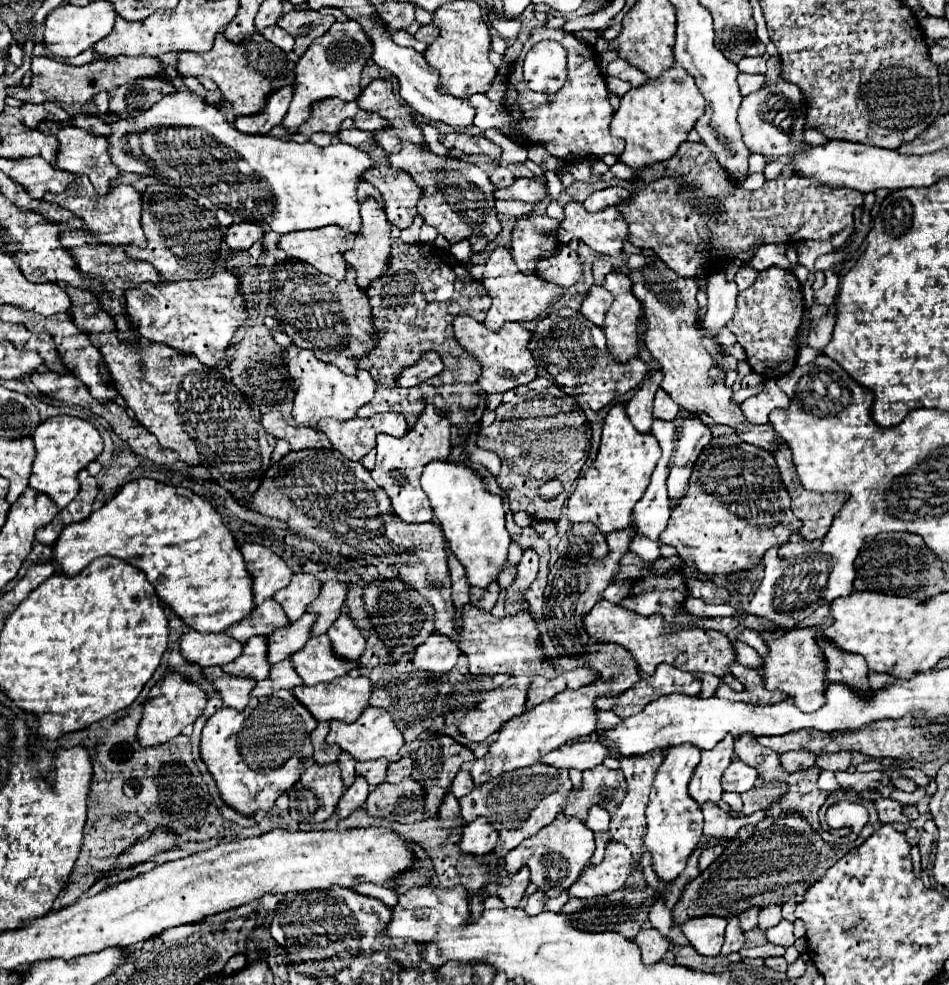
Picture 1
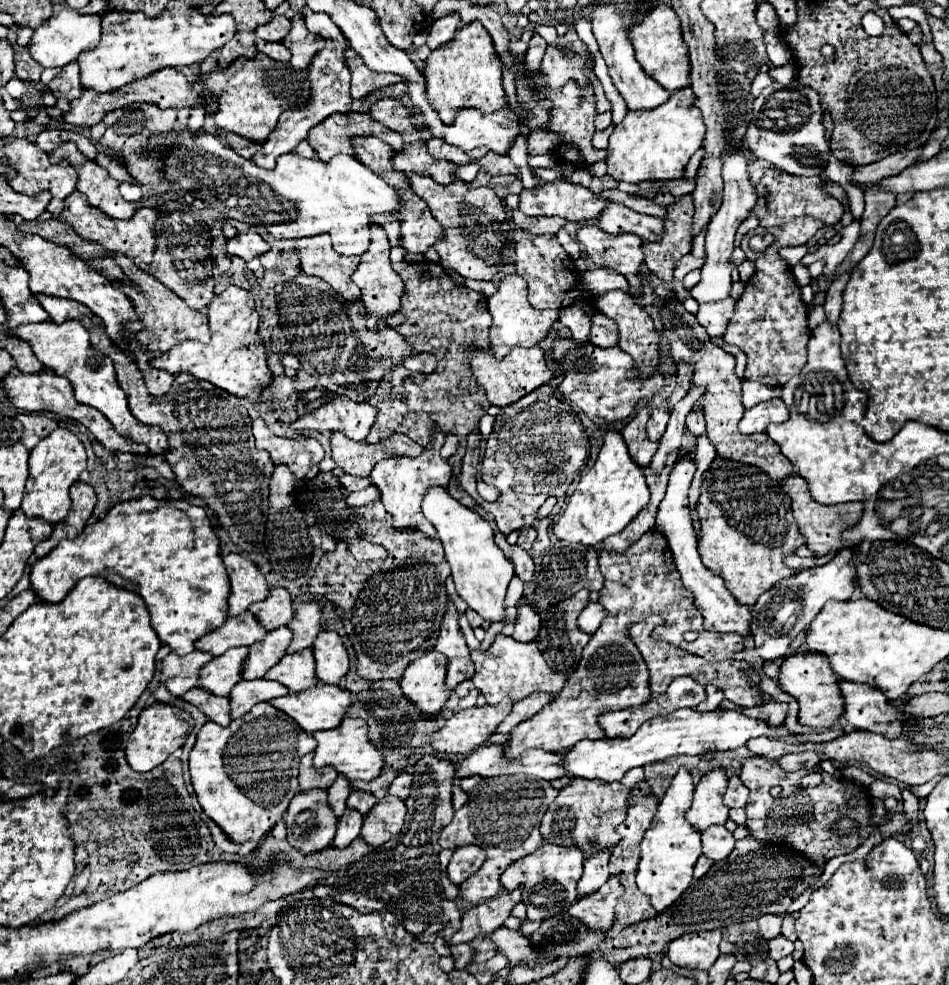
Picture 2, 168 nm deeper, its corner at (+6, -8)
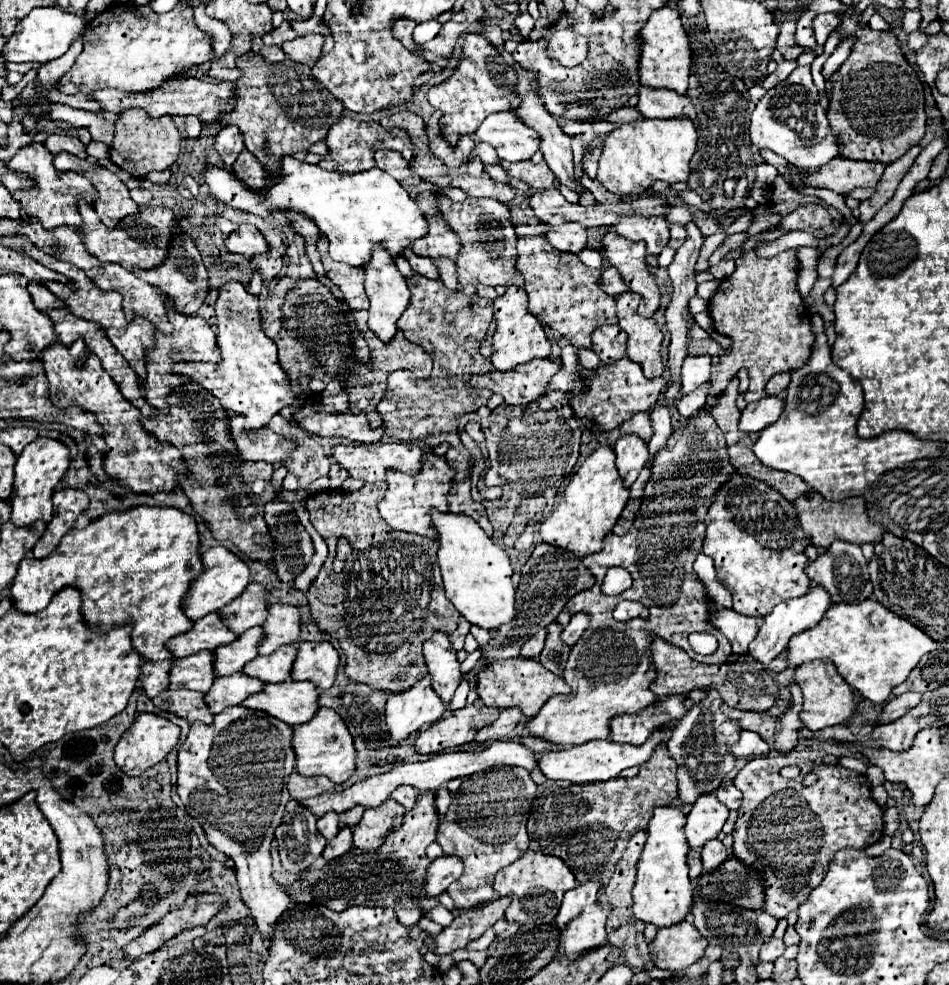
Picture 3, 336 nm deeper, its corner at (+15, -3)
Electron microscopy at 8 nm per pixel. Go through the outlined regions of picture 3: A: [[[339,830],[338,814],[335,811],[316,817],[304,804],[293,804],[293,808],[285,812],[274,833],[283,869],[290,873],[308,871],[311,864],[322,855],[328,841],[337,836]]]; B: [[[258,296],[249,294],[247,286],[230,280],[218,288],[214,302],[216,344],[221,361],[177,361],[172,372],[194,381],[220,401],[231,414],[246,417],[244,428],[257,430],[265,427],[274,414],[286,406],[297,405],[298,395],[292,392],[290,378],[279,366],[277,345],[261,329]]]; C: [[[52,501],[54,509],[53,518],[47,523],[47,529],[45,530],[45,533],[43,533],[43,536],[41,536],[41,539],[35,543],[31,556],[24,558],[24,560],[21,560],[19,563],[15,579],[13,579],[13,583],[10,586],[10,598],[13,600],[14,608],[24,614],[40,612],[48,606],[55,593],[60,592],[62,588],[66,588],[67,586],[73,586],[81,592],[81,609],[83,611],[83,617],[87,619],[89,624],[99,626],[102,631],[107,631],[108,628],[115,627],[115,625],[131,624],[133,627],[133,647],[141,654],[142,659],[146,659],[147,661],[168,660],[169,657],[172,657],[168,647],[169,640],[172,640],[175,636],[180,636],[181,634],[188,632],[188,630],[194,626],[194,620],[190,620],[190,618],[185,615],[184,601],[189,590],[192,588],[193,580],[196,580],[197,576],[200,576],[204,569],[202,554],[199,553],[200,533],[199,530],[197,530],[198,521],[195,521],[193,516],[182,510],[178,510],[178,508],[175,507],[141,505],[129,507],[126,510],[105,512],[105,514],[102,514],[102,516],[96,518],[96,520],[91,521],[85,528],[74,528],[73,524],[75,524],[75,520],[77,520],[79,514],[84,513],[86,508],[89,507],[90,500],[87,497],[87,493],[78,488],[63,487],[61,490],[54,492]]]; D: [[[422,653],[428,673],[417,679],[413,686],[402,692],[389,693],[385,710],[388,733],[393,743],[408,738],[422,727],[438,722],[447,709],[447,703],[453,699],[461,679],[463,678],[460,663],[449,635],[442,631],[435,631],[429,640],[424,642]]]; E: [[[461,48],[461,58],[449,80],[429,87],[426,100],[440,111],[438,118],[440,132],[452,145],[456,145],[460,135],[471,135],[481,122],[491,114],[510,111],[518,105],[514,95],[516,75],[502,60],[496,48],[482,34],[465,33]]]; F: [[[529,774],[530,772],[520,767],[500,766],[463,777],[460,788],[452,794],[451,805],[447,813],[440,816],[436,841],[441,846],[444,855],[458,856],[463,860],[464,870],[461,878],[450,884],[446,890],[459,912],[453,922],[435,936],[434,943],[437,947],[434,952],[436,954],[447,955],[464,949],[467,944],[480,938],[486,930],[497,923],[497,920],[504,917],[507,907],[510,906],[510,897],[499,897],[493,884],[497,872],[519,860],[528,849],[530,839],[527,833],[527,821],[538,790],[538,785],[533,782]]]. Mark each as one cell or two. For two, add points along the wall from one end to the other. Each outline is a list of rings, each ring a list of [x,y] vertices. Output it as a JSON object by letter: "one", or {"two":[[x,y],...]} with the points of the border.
{"A":{"two":[[318,817],[316,827],[327,841]]},"B":"one","C":{"two":[[73,527],[60,541],[57,548],[49,555],[43,558],[31,556]]},"D":{"two":[[428,673],[432,689],[446,704]]},"E":"one","F":{"two":[[498,897],[478,905],[459,911]]}}

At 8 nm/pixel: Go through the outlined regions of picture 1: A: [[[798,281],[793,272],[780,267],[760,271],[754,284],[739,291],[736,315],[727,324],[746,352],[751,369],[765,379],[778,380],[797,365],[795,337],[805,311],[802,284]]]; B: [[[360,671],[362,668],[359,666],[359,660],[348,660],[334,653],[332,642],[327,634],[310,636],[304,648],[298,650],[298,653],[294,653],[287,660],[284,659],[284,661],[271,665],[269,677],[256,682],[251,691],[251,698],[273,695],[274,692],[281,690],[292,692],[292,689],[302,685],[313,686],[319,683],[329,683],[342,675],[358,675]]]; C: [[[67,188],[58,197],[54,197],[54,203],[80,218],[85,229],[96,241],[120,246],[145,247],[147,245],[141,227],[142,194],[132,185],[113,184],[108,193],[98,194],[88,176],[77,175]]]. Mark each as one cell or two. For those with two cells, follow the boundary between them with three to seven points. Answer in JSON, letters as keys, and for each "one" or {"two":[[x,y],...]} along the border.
{"A":"one","B":{"two":[[290,658],[292,666],[303,684]]},"C":"one"}

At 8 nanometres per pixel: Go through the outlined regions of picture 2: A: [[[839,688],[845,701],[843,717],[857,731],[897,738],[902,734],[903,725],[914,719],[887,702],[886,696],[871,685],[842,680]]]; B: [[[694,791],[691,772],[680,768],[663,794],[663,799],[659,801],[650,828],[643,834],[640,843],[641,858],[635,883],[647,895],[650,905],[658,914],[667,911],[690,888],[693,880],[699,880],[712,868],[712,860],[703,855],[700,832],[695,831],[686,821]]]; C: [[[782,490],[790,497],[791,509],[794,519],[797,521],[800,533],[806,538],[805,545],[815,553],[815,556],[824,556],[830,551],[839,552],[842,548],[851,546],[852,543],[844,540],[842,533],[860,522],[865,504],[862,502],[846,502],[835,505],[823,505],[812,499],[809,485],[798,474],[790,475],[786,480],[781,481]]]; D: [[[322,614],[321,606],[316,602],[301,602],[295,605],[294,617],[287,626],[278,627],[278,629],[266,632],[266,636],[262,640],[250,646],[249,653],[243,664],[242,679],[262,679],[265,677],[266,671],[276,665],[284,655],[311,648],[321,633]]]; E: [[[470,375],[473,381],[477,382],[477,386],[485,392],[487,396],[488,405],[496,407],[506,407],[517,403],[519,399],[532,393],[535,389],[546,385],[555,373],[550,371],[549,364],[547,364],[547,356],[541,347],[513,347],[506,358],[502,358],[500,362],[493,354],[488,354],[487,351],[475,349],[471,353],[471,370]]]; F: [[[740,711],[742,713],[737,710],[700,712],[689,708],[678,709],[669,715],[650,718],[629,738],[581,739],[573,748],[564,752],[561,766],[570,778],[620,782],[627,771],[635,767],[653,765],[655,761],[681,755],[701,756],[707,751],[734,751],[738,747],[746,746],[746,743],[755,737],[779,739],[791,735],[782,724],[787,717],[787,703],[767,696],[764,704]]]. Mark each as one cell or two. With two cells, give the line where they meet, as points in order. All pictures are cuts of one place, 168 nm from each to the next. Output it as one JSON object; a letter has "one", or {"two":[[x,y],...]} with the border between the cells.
{"A":"one","B":{"two":[[702,855],[693,866],[693,879]]},"C":"one","D":{"two":[[287,625],[291,634],[291,640],[285,649],[287,653]]},"E":"one","F":{"two":[[742,713],[761,719],[769,725],[777,726],[783,724]]}}

